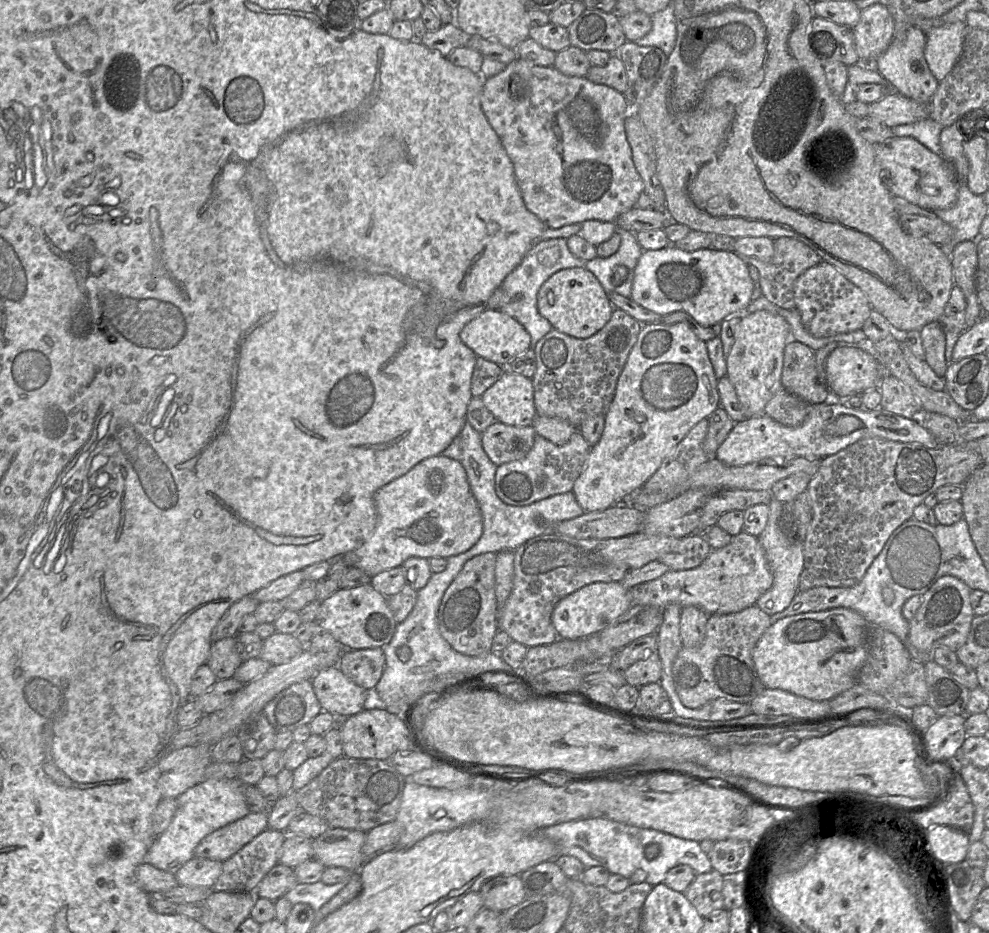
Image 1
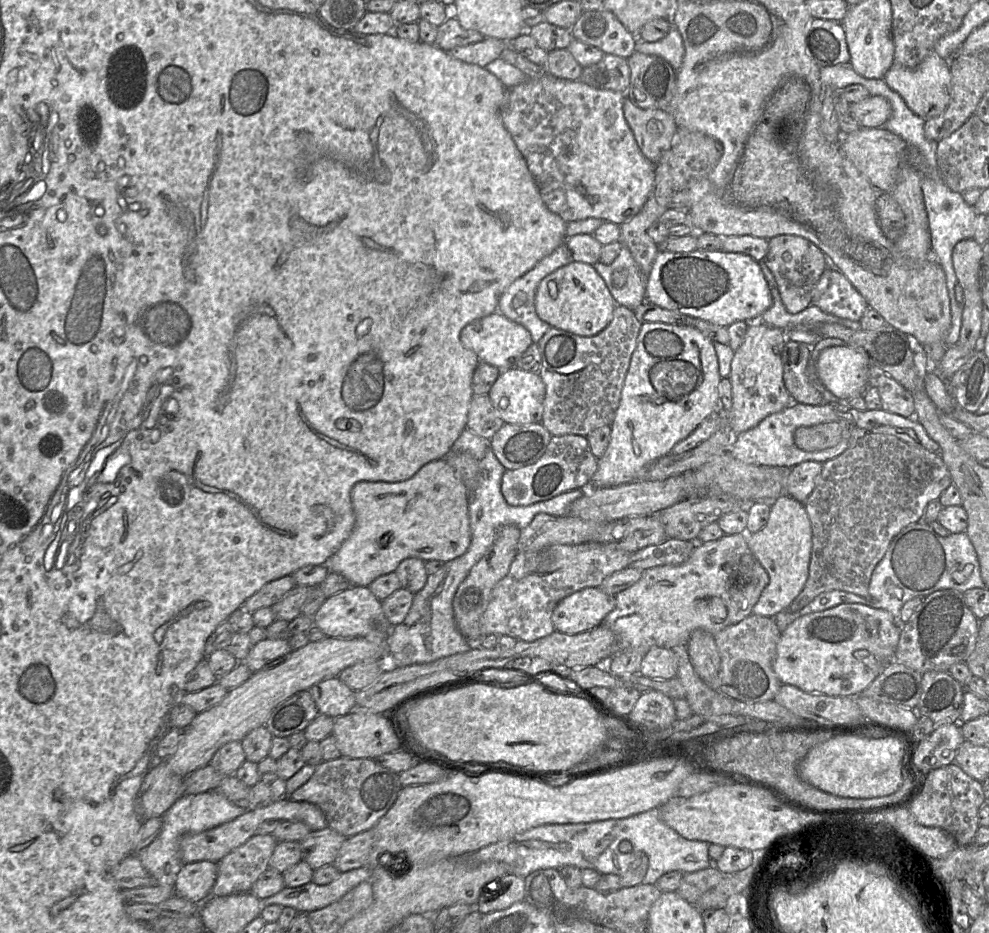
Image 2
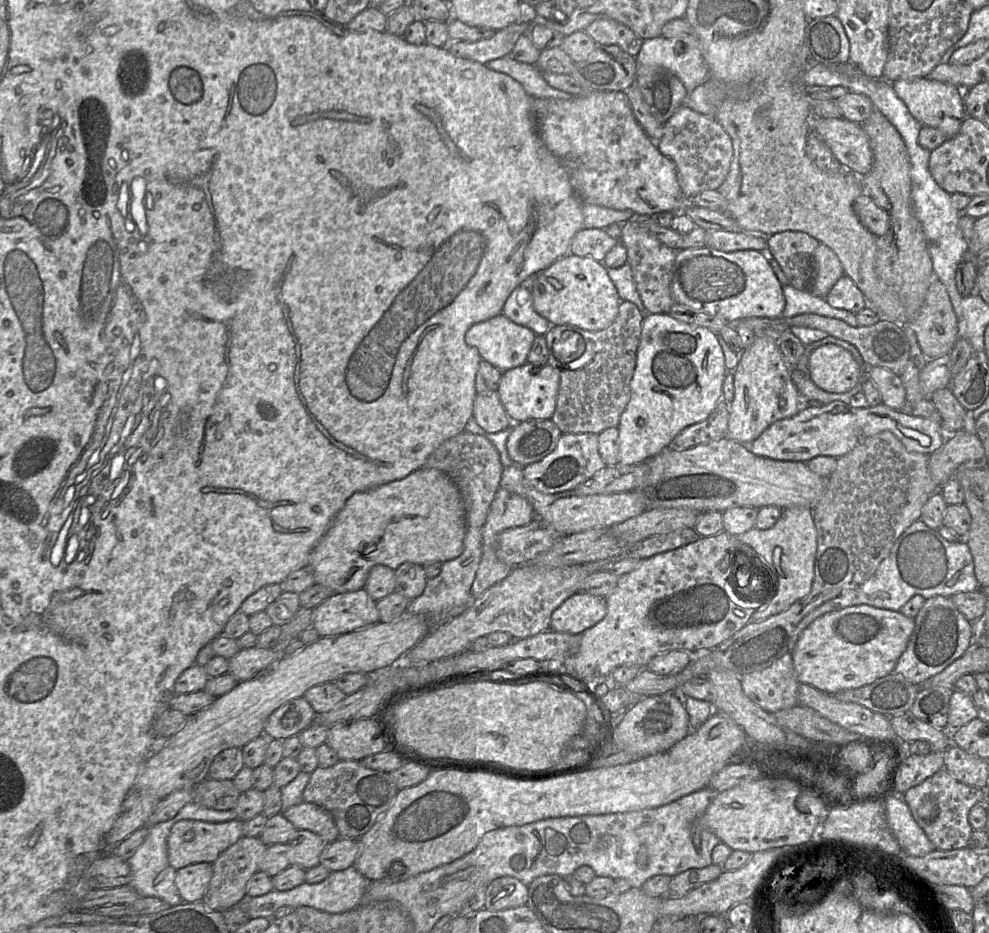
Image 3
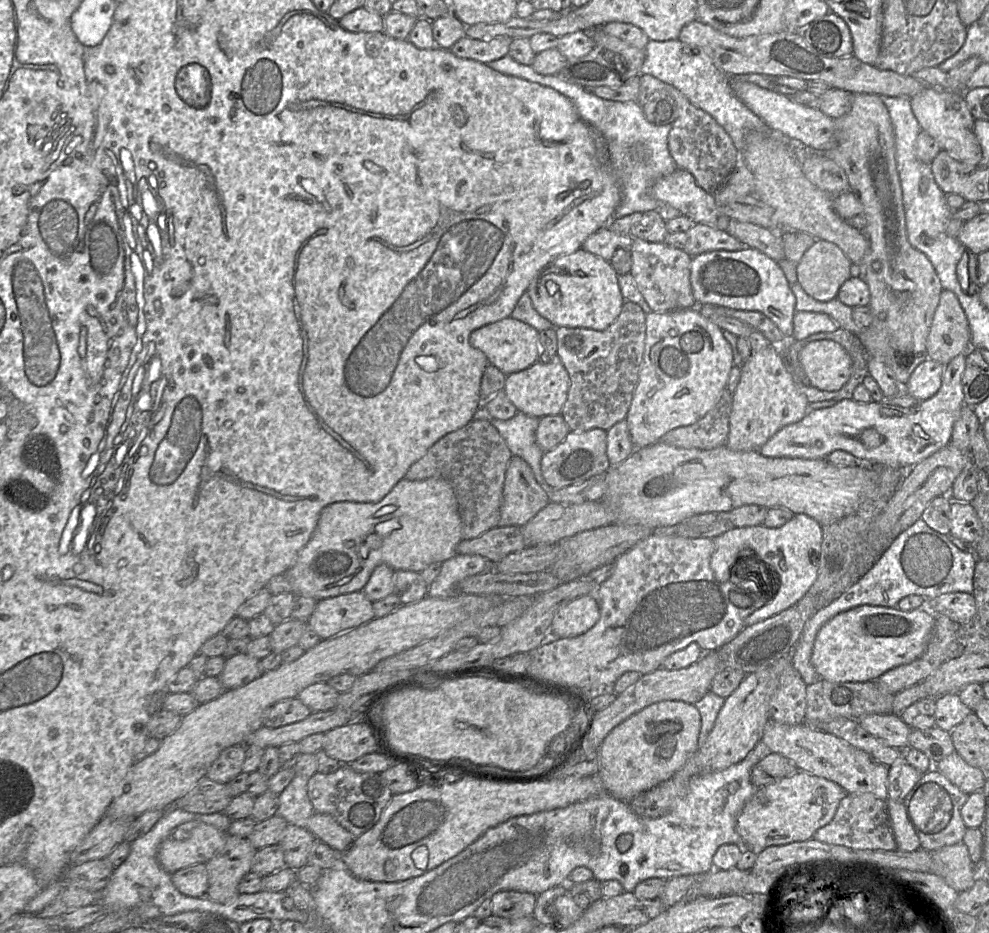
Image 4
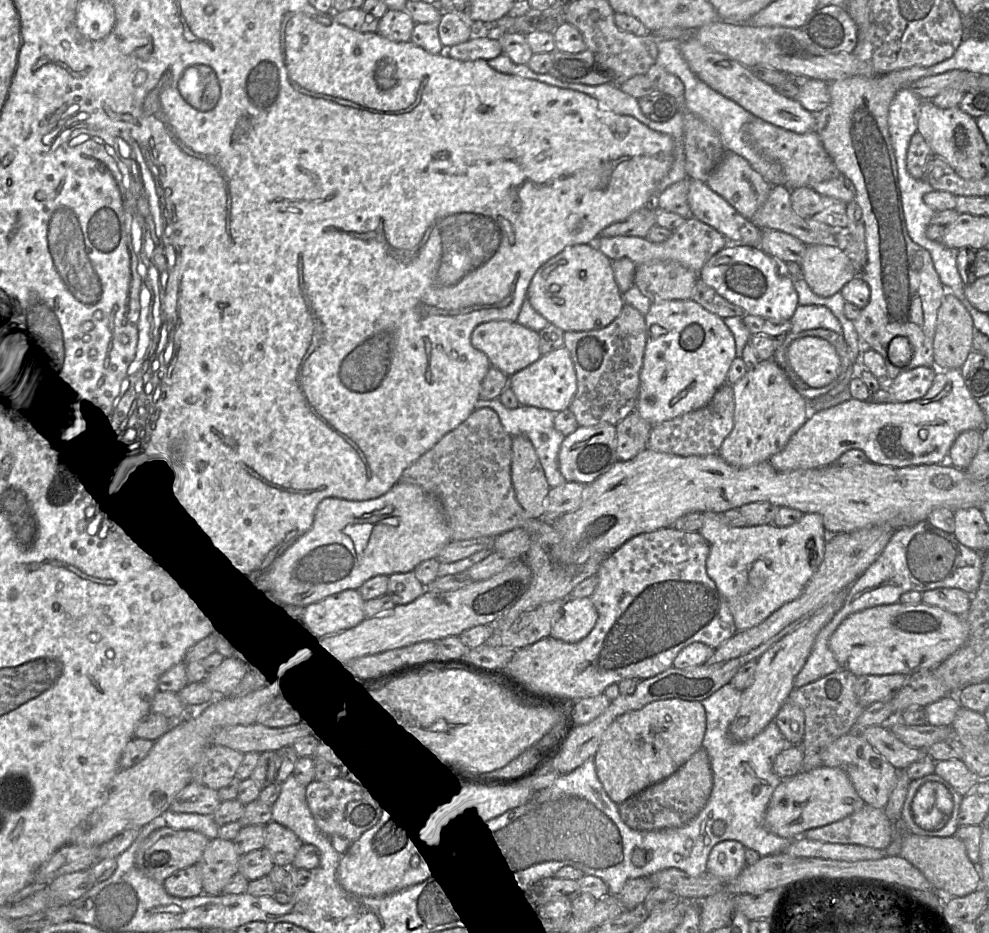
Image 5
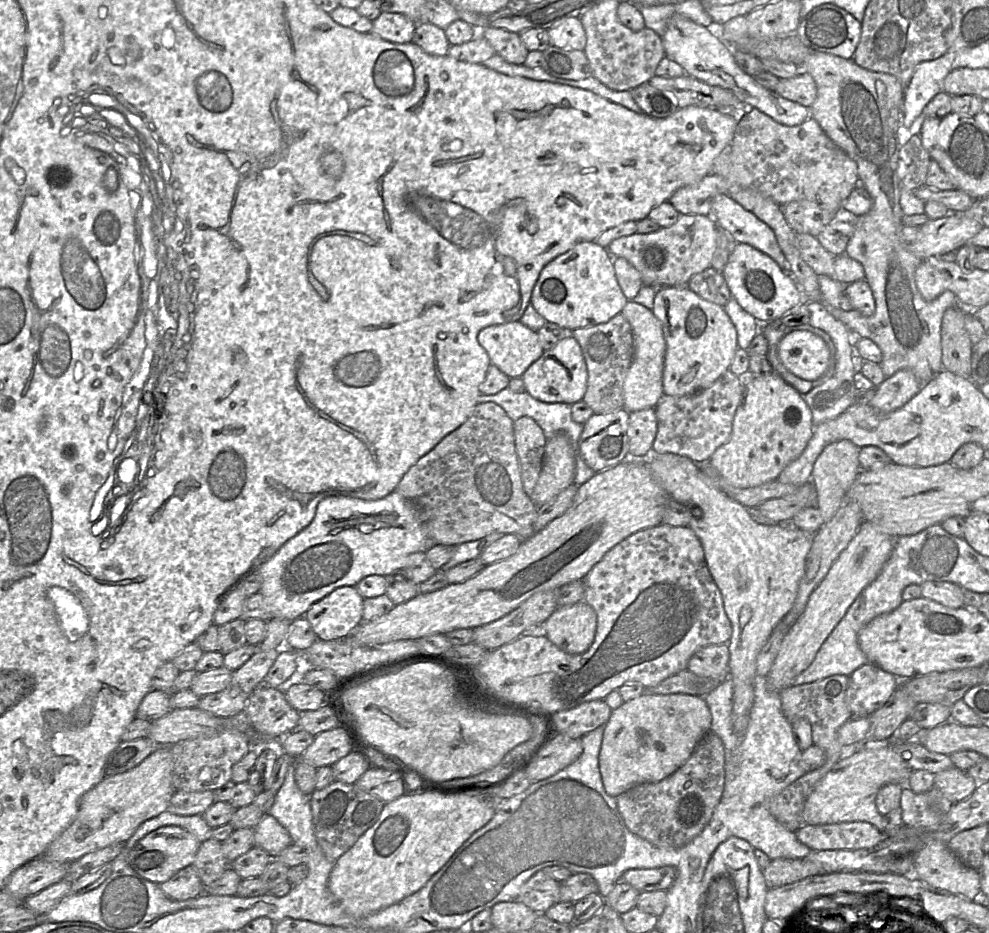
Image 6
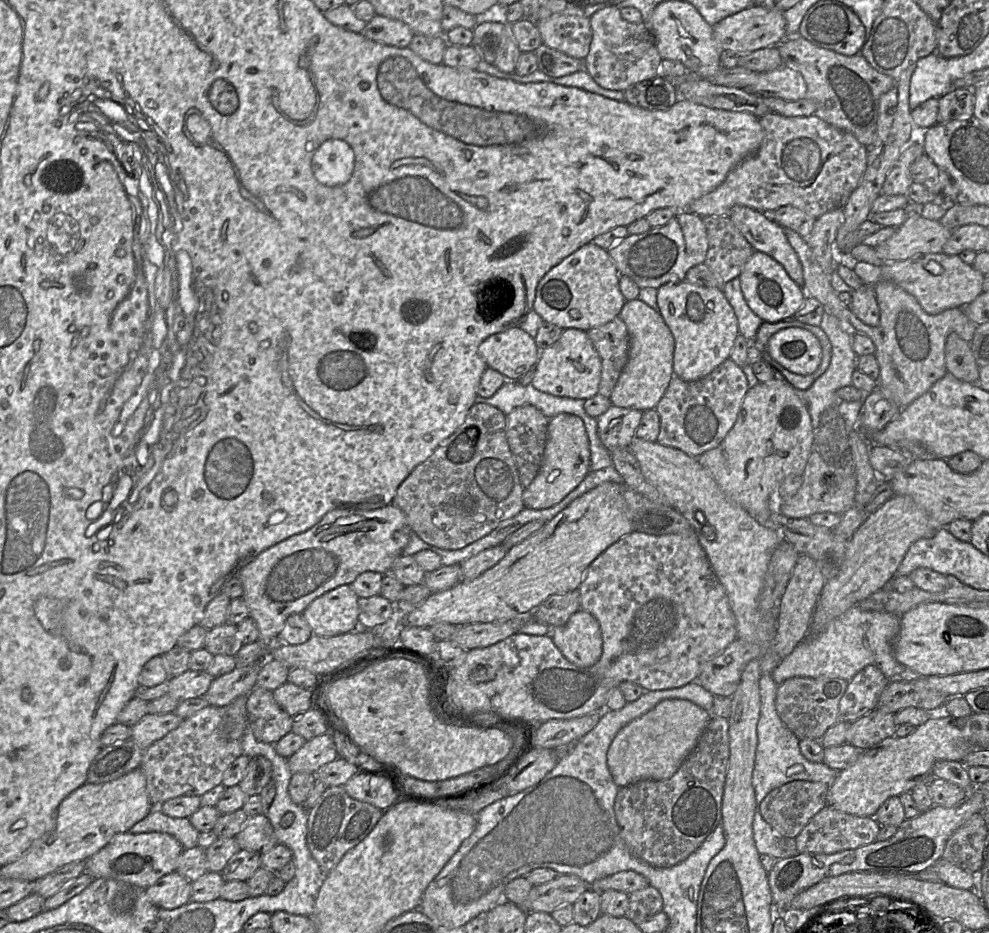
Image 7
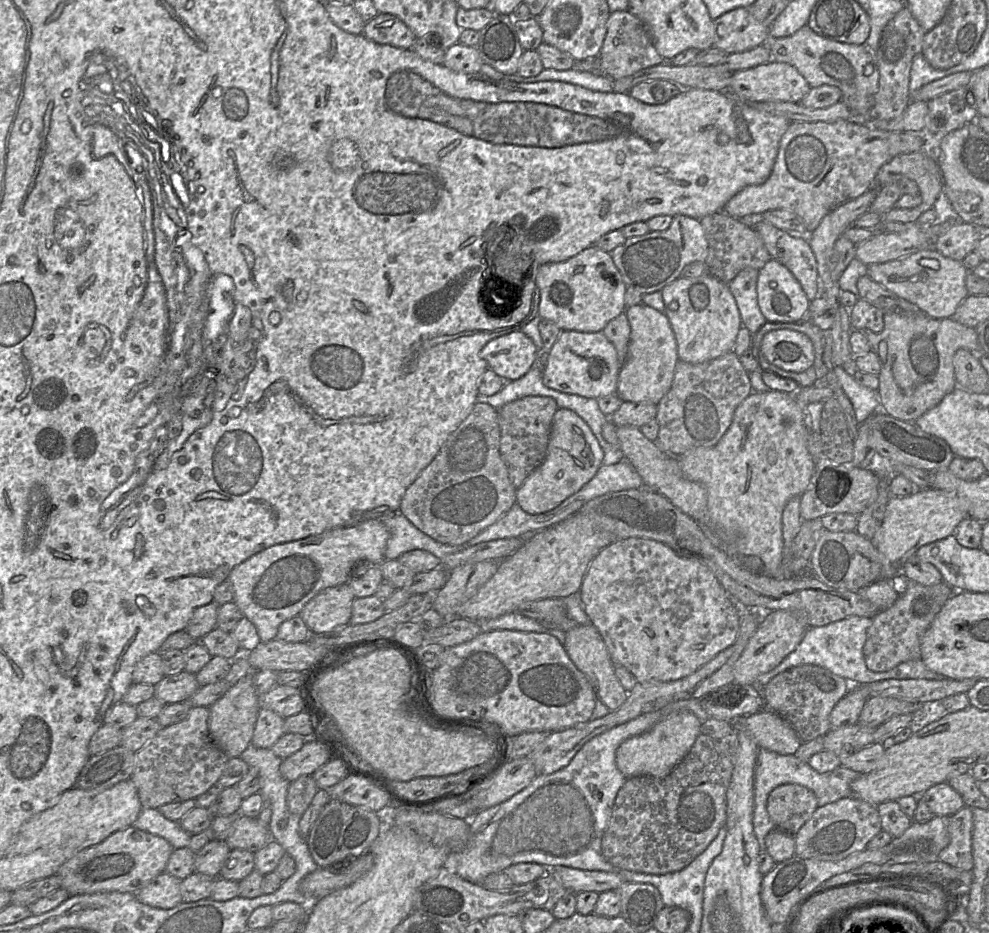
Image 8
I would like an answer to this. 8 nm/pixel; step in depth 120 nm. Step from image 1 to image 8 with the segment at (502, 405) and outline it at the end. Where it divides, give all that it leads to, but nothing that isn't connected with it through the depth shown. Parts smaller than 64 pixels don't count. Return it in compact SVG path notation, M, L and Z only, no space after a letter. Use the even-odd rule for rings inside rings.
M561 330L548 353L543 369L542 381L545 386L563 393L588 398L600 398L616 394L617 379L622 367L613 344L600 332Z

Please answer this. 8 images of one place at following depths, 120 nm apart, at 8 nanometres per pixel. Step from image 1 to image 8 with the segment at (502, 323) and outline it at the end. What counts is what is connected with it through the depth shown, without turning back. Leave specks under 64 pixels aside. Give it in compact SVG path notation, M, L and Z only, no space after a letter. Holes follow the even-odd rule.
M522 331L496 337L482 348L480 357L504 381L525 375L536 358L536 346Z

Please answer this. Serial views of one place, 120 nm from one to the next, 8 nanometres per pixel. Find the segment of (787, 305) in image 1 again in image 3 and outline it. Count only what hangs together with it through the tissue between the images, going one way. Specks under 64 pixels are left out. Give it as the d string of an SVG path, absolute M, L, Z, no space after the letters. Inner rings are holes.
M783 231L767 237L767 248L780 265L789 284L809 291L813 279L813 254L819 242L800 231Z

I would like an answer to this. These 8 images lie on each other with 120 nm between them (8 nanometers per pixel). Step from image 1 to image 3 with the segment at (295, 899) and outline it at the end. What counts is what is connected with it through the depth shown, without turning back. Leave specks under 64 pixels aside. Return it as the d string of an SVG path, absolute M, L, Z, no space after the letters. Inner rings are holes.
M354 866L345 870L333 871L320 883L309 884L307 882L287 891L272 890L267 895L242 900L238 905L248 917L259 917L259 915L270 915L277 907L288 906L296 909L301 906L308 906L328 913L343 913L357 908L364 902L364 894L370 885L369 879L363 876Z

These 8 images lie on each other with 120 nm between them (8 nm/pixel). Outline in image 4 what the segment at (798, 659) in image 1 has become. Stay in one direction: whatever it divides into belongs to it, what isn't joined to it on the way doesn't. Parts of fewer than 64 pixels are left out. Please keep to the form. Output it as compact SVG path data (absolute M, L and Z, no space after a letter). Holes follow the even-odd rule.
M861 605L842 612L818 631L811 662L820 679L831 682L875 681L882 674L918 659L926 650L935 624L935 615L924 606L911 611Z

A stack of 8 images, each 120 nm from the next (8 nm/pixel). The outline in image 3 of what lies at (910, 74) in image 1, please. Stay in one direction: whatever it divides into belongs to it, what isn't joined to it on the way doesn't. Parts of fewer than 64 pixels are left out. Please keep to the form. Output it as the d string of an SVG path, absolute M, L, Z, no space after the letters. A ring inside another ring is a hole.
M929 77L914 80L896 80L892 87L897 96L906 104L912 116L923 126L940 130L947 138L954 137L967 116L964 91L952 84L933 80Z

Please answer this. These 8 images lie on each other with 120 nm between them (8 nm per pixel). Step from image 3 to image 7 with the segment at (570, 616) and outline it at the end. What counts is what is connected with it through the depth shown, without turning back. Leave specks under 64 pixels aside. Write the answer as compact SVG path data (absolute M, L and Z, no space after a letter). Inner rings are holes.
M583 609L572 614L565 624L551 627L550 637L563 656L577 666L592 666L601 657L603 638L599 622L591 613Z

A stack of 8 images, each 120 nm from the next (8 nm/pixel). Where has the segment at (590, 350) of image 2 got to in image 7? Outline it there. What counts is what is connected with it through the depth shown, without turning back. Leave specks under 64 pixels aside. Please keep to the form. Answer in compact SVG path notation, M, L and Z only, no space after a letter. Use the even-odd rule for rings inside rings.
M620 317L587 331L601 359L598 394L610 397L629 355L629 332Z

